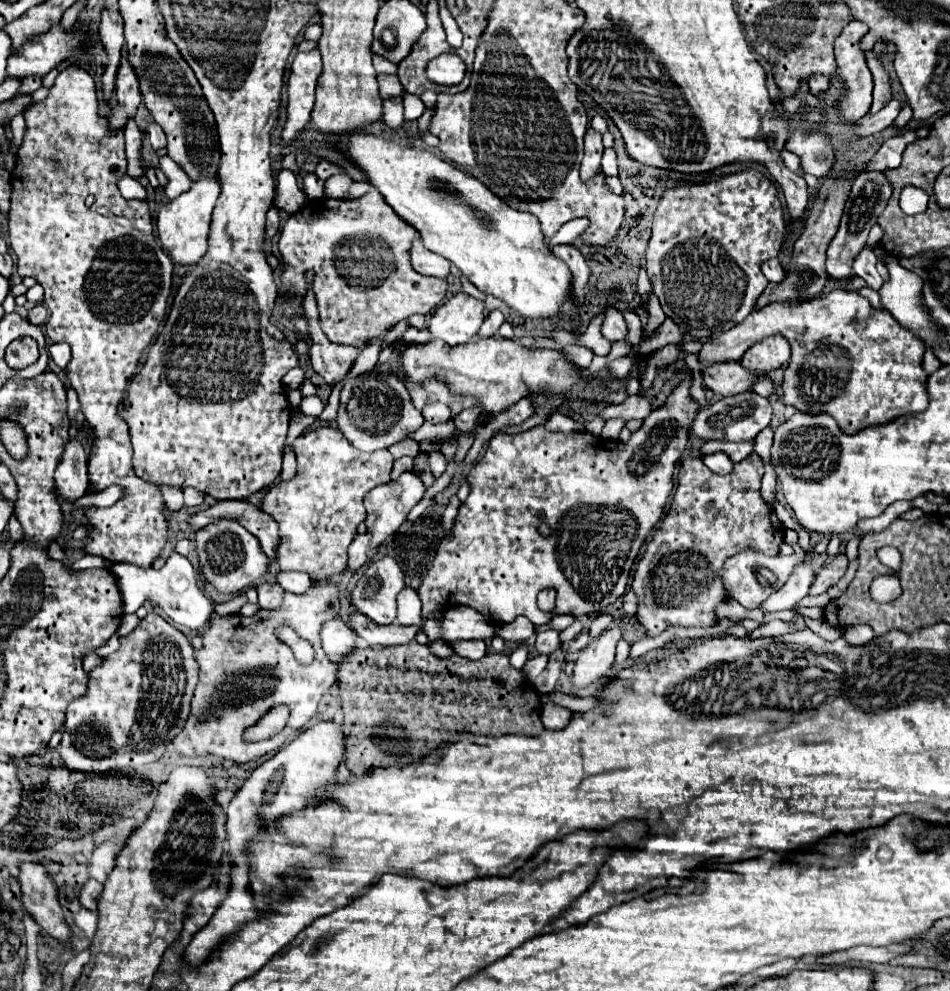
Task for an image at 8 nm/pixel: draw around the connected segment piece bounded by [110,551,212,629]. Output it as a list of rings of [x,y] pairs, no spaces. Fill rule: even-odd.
[[[176,551],[166,561],[162,569],[144,569],[134,563],[114,563],[110,571],[118,579],[118,589],[122,595],[122,609],[124,613],[136,613],[138,607],[144,605],[144,601],[156,603],[174,623],[184,625],[188,629],[202,629],[212,617],[212,603],[204,597],[204,593],[196,587],[196,573],[190,565],[190,561]]]

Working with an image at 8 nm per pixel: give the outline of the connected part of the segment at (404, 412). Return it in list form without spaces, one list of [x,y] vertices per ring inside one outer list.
[[[376,367],[364,375],[344,381],[336,423],[356,449],[372,453],[378,449],[388,449],[390,445],[406,439],[424,423],[424,417],[412,405],[408,389],[400,377],[394,371],[382,371]]]

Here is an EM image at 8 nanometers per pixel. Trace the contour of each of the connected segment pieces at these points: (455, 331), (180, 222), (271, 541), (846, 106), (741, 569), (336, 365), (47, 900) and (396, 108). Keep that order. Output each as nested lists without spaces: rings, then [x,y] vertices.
[[[466,293],[452,295],[430,315],[428,331],[450,347],[470,343],[484,321],[482,309],[484,303]]]
[[[202,177],[192,183],[192,187],[176,197],[174,201],[166,203],[156,219],[158,225],[158,237],[168,251],[168,255],[182,265],[194,265],[198,263],[206,249],[208,249],[208,231],[210,231],[210,217],[214,203],[220,195],[220,179],[218,177]]]
[[[220,501],[204,511],[198,511],[190,517],[190,523],[198,529],[210,525],[216,519],[232,519],[248,529],[258,541],[268,559],[276,559],[278,545],[278,523],[270,515],[266,515],[260,507],[248,501]]]
[[[850,21],[846,29],[836,39],[834,45],[834,57],[836,57],[836,77],[844,83],[844,95],[836,101],[836,109],[842,117],[844,123],[852,123],[860,117],[864,117],[869,112],[872,104],[873,76],[870,75],[870,69],[866,65],[864,53],[860,51],[860,39],[868,33],[866,23],[862,21]]]
[[[791,529],[784,530],[784,539],[789,544],[794,544],[794,553],[788,556],[776,555],[776,557],[766,557],[760,551],[742,551],[738,555],[732,555],[730,559],[726,559],[724,567],[720,569],[720,577],[724,583],[724,589],[728,591],[728,597],[738,601],[742,607],[746,609],[758,609],[772,593],[776,593],[786,579],[790,577],[790,573],[794,571],[796,565],[800,565],[806,557],[806,551],[798,545],[798,534]]]
[[[308,293],[304,297],[304,313],[306,313],[306,317],[308,317],[306,321],[310,325],[310,363],[312,363],[312,369],[324,379],[326,385],[334,387],[350,371],[352,363],[359,355],[358,349],[346,347],[346,345],[334,345],[324,337],[320,323],[318,323],[316,303],[314,303],[312,293]]]
[[[38,863],[20,865],[20,891],[24,909],[34,917],[42,931],[58,941],[68,941],[70,929],[62,917],[58,889],[44,865]]]
[[[390,97],[384,101],[384,123],[392,129],[400,127],[402,125],[402,113],[404,113],[404,107],[402,107],[402,97]]]

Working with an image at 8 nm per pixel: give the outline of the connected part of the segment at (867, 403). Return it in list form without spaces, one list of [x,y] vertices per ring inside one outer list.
[[[836,289],[824,297],[816,297],[804,303],[770,303],[762,309],[752,311],[738,327],[724,331],[720,337],[704,343],[698,359],[700,365],[710,365],[718,361],[738,361],[748,347],[762,339],[762,331],[772,331],[774,335],[784,335],[792,347],[792,359],[788,371],[784,373],[784,405],[792,405],[806,413],[828,413],[838,421],[840,431],[846,435],[858,433],[866,427],[890,423],[902,415],[918,413],[928,407],[926,395],[926,371],[922,369],[924,343],[910,331],[906,331],[886,309],[876,311],[858,293],[848,293]]]

